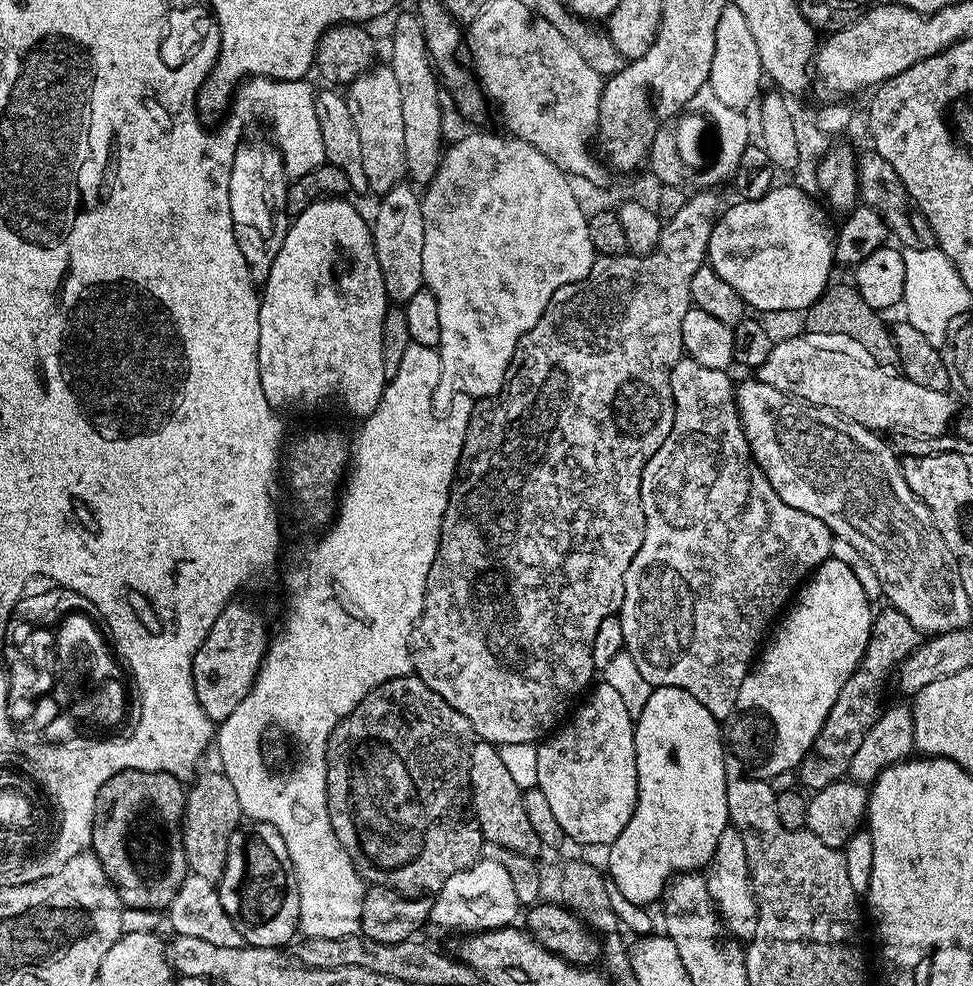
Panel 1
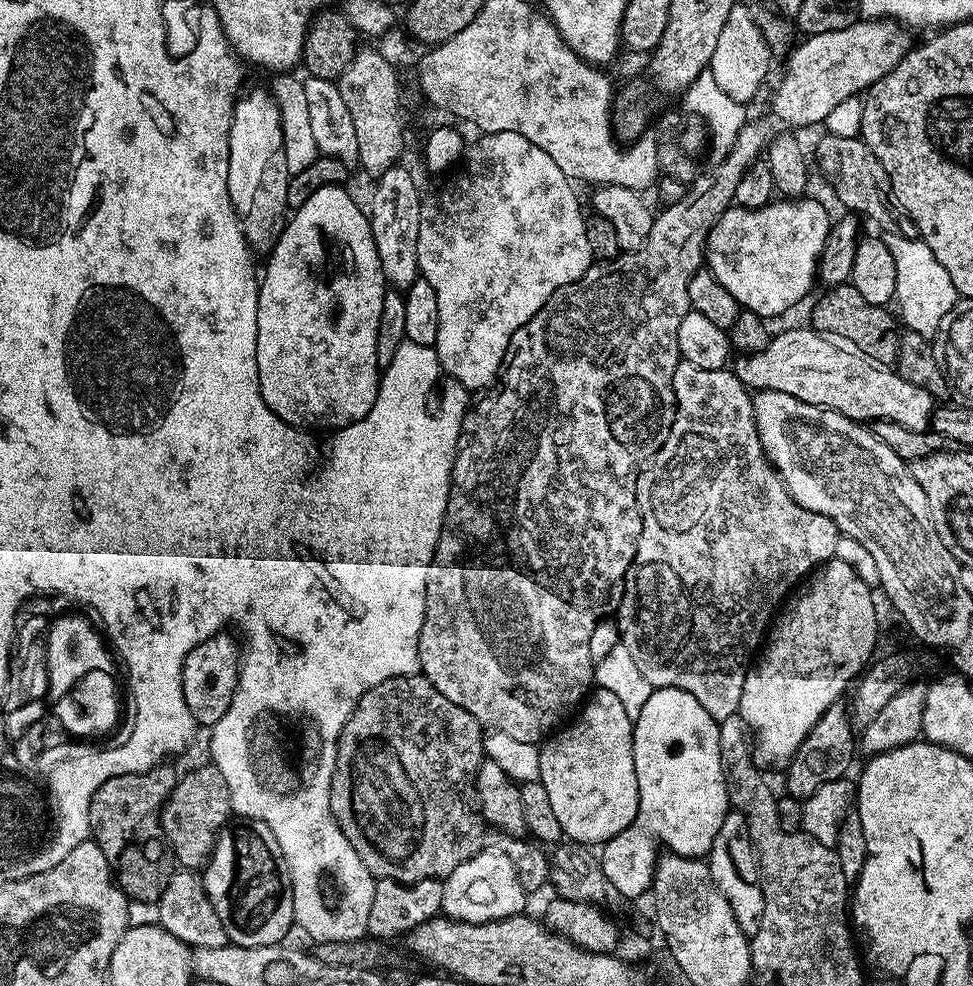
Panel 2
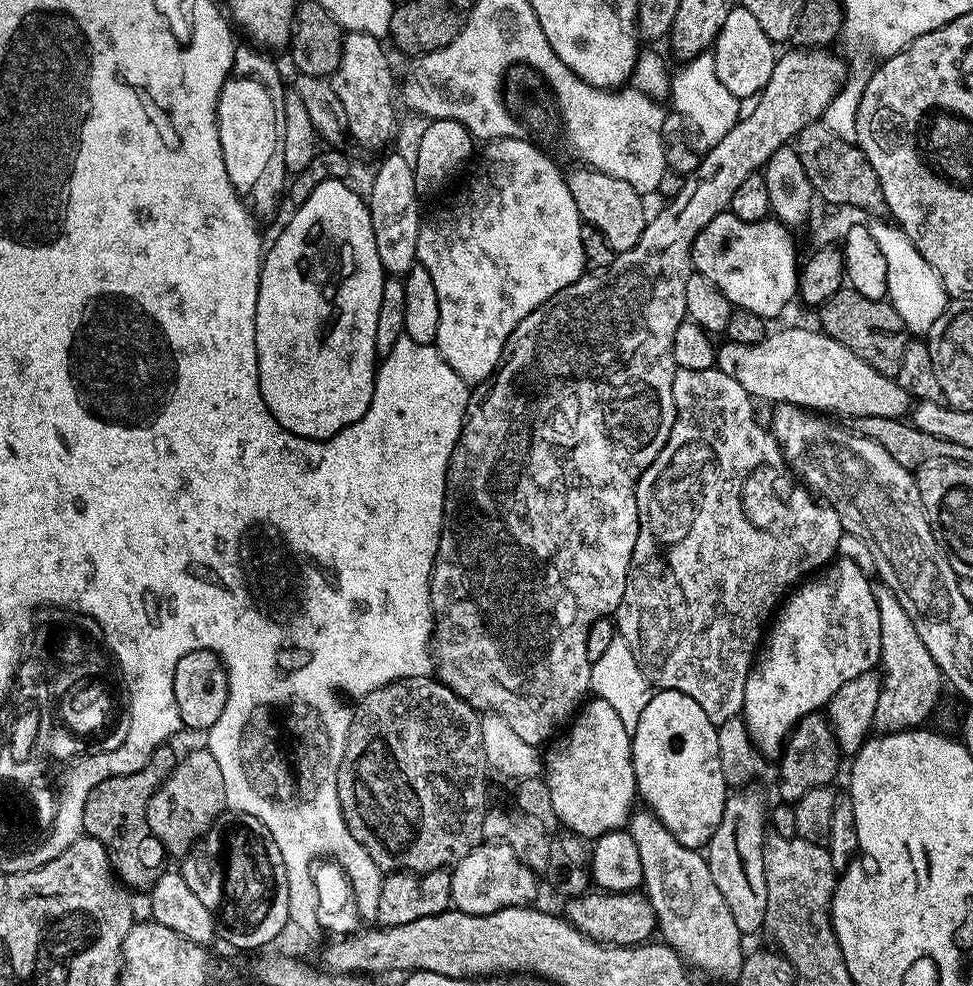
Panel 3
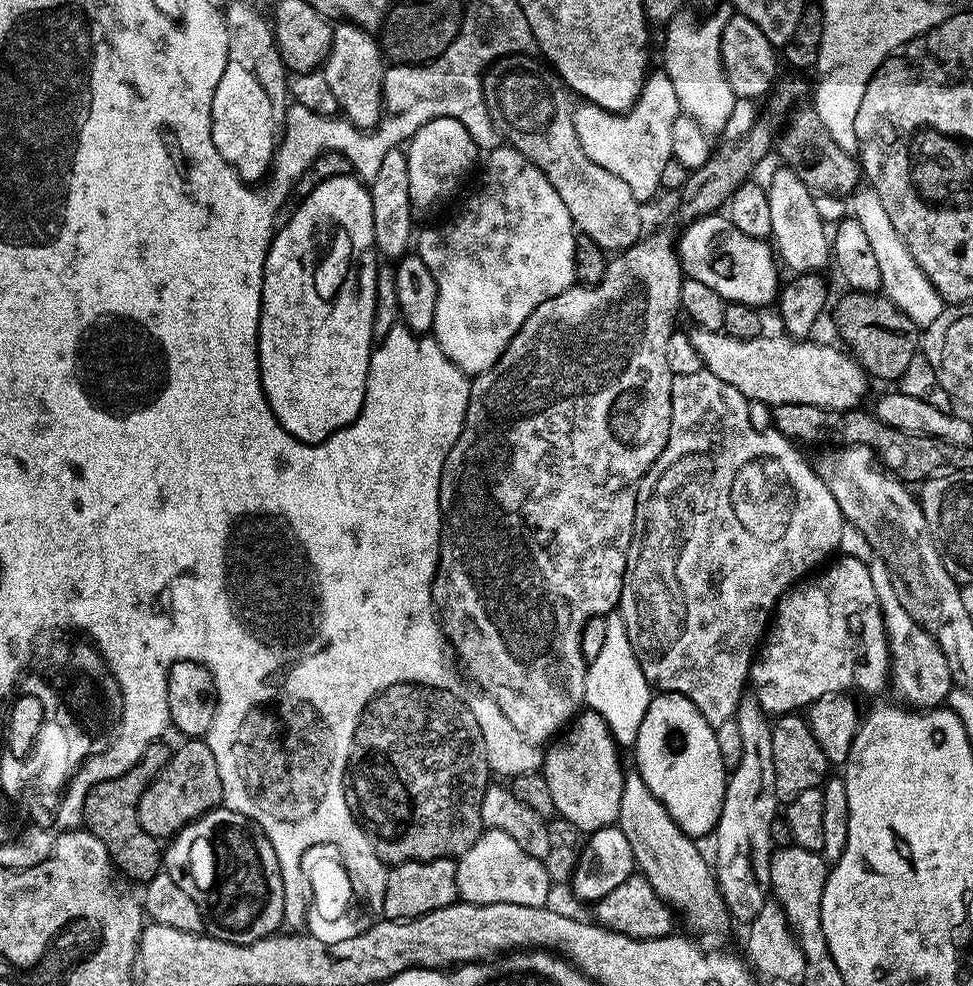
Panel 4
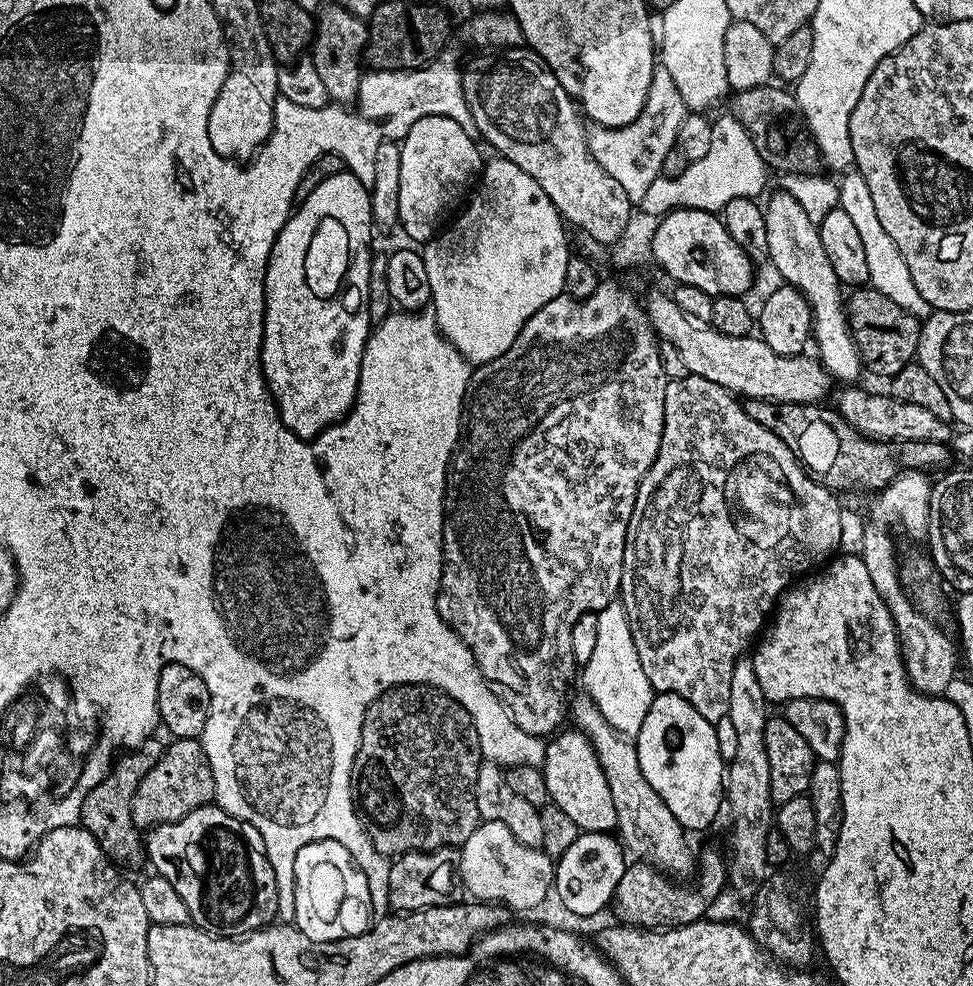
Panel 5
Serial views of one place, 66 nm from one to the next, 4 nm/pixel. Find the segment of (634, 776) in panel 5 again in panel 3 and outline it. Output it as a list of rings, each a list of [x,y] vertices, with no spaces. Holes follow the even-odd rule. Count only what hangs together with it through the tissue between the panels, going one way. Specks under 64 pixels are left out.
[[[633,811],[626,831],[634,838],[638,850],[644,871],[642,891],[650,906],[654,906],[656,926],[663,943],[672,947],[693,969],[739,970],[746,955],[745,937],[738,930],[738,922],[734,922],[734,914],[730,914],[730,906],[726,906],[726,898],[722,898],[722,890],[718,890],[714,882],[714,874],[710,874],[707,859],[697,849],[682,846],[650,811]]]

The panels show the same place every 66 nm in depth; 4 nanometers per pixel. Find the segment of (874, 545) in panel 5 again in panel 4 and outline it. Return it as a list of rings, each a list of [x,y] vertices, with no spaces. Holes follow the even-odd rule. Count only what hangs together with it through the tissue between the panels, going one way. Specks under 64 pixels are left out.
[[[873,559],[868,564],[870,582],[874,582],[874,594],[878,594],[878,606],[882,610],[884,629],[888,635],[888,663],[890,665],[890,688],[893,688],[905,705],[916,710],[941,707],[948,695],[954,690],[954,681],[950,674],[950,666],[946,662],[946,654],[934,642],[934,638],[910,614],[906,614],[906,606],[898,602],[898,594],[894,590],[894,582],[890,578],[887,566]]]

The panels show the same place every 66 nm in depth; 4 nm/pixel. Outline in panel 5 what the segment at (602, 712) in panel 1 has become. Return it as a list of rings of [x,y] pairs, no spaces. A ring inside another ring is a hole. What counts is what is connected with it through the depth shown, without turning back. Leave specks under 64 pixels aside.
[[[557,731],[546,744],[542,771],[546,778],[548,799],[565,811],[581,832],[611,833],[616,828],[614,798],[610,796],[610,782],[606,780],[594,746],[584,732],[564,731]]]

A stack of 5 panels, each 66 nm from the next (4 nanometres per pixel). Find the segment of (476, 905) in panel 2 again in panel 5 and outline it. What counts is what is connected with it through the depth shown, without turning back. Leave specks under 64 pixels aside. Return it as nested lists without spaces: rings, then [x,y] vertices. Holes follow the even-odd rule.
[[[493,820],[483,821],[474,830],[474,834],[470,834],[470,838],[466,838],[466,842],[460,848],[460,869],[465,893],[473,901],[491,902],[509,910],[536,908],[547,898],[548,892],[550,896],[554,888],[553,857],[548,856],[541,847],[531,848],[518,842],[518,838],[514,838],[514,834],[510,834],[510,830],[506,830],[506,826],[502,826],[502,822]]]

